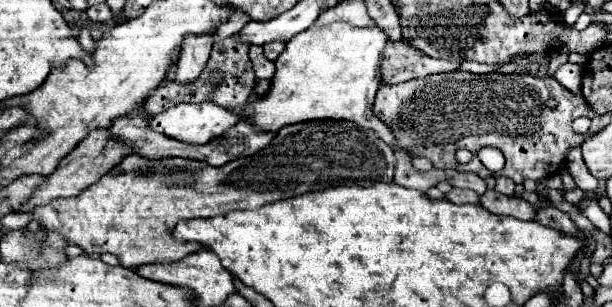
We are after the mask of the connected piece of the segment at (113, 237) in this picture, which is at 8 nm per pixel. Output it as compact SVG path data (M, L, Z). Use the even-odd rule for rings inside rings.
M310 120L284 126L262 152L218 168L182 158L144 160L144 156L132 152L78 196L55 199L28 214L44 230L58 232L88 256L110 252L124 268L138 268L152 262L176 262L202 248L196 242L178 242L170 236L182 218L212 218L232 210L260 208L312 190L392 180L394 152L372 130L348 120Z

